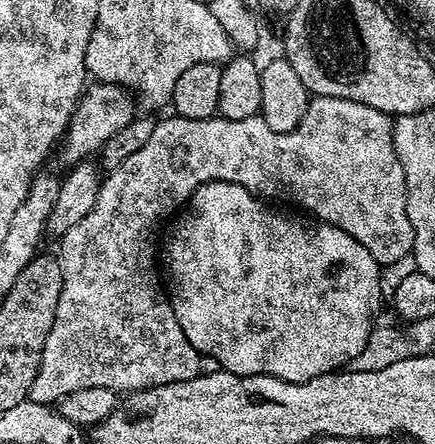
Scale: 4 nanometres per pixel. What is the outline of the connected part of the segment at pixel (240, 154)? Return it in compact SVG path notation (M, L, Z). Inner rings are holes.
M313 96L303 122L290 132L271 130L259 114L242 120L192 120L176 114L169 114L166 120L158 119L150 141L102 179L95 206L87 218L60 237L61 293L29 399L53 406L79 388L125 388L126 393L140 392L142 388L198 376L202 371L202 357L191 346L187 334L183 334L170 297L166 289L165 292L161 289L161 276L157 273L157 227L173 211L176 213L188 204L196 188L211 180L238 184L266 202L286 200L298 204L302 213L351 234L379 265L386 266L412 253L413 227L411 218L407 218L405 171L395 154L393 126L389 113L334 96Z

